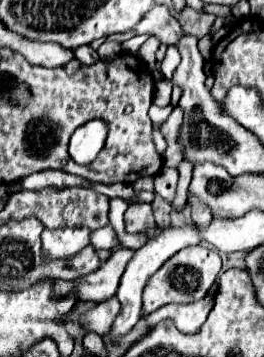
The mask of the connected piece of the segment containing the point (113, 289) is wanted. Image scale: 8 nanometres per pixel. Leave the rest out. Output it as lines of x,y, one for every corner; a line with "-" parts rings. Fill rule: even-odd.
115,249
111,257
97,271
77,279
77,287
75,287
77,299
99,303
101,299
113,297
117,293
119,279
133,255
135,255
133,249

